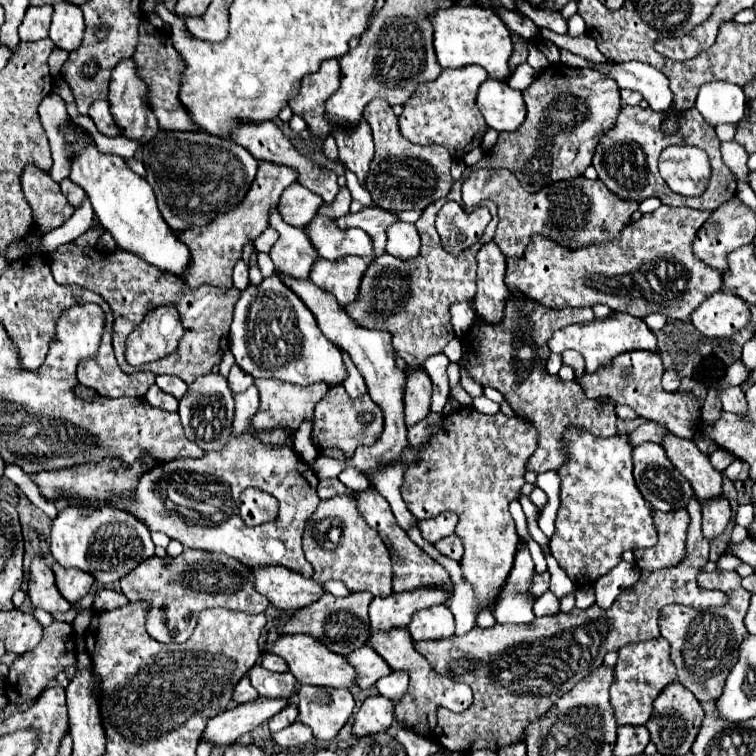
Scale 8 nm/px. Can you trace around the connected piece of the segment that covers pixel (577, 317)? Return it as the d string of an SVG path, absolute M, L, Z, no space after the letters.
M514 293L506 303L504 319L500 321L500 325L488 325L476 319L474 327L470 329L466 351L468 355L472 351L474 357L468 359L468 373L480 385L498 389L506 397L512 411L518 417L534 423L534 427L540 431L538 449L526 463L528 471L554 471L556 467L560 467L560 463L564 463L564 459L560 459L560 435L564 433L564 427L574 425L590 431L596 437L616 435L614 405L592 401L584 395L584 391L580 391L580 385L576 381L562 381L558 375L548 375L544 371L546 359L550 355L548 339L552 337L552 333L570 323L592 319L594 311L590 307L546 309L538 303L532 303L530 299L524 299L524 295Z

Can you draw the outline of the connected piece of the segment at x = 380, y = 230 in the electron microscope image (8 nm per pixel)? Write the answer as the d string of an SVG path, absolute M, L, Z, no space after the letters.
M364 207L360 213L348 213L338 219L340 229L358 227L364 229L372 239L372 253L382 255L386 251L386 229L396 223L398 217L380 209L380 207Z

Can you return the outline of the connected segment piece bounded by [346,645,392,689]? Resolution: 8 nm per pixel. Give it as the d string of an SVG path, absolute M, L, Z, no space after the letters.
M364 645L364 647L348 653L346 661L356 671L356 685L358 685L358 689L368 689L380 677L392 673L390 667L384 663L384 659L380 659L380 655L376 655L376 651L372 651L370 645Z

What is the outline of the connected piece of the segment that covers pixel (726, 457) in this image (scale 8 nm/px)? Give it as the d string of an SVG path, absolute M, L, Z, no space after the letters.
M716 449L712 455L710 455L710 461L712 461L712 465L714 465L714 469L716 471L724 471L730 463L734 463L736 461L736 457L732 455L732 453L728 453L728 451L724 451L724 449Z

